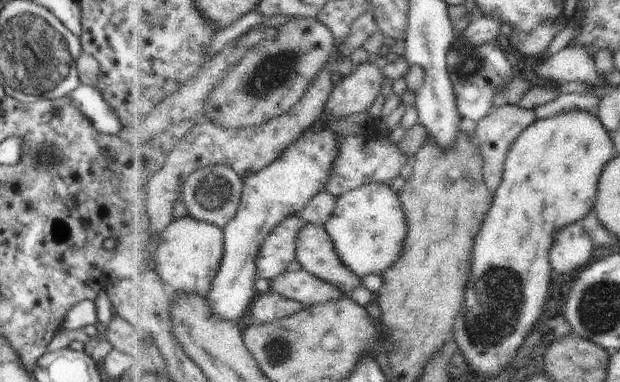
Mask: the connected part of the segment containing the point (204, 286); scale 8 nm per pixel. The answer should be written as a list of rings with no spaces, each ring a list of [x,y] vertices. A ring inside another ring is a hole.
[[[188,215],[172,223],[156,241],[150,262],[172,293],[208,298],[226,255],[225,230]]]

